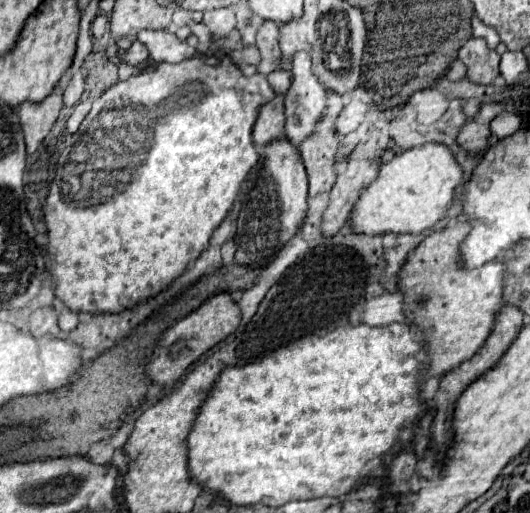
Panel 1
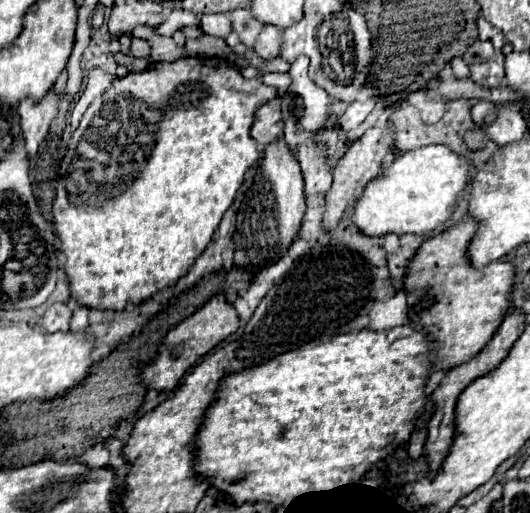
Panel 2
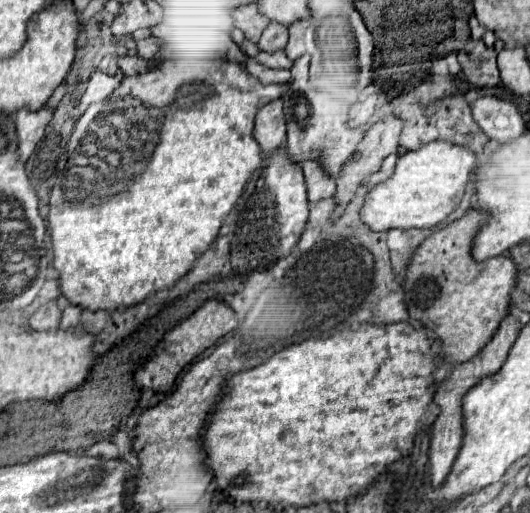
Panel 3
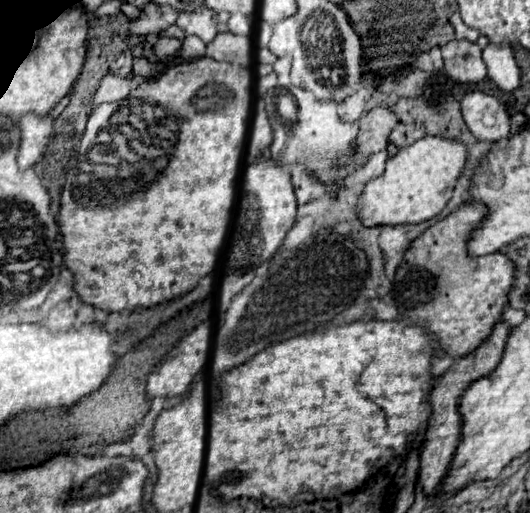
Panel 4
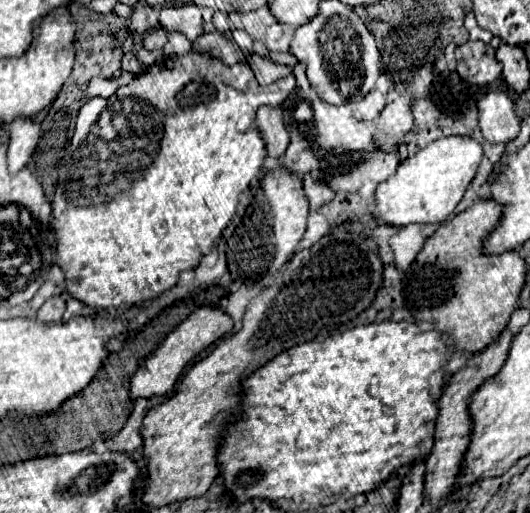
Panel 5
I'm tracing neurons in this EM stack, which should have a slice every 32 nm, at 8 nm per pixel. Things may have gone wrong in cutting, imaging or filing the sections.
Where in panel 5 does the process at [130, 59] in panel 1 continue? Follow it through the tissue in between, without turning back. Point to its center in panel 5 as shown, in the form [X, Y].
[157, 40]

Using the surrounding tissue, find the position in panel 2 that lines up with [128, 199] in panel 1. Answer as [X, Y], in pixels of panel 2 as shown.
[132, 197]

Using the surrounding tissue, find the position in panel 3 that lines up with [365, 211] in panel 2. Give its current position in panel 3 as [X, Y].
[368, 210]

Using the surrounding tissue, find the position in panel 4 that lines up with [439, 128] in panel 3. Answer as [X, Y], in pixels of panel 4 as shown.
[426, 126]

